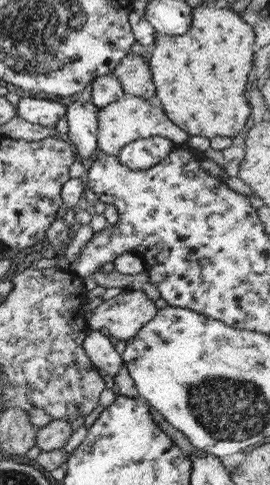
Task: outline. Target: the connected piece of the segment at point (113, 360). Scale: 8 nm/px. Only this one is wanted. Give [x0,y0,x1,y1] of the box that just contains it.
[82,330,121,376]

